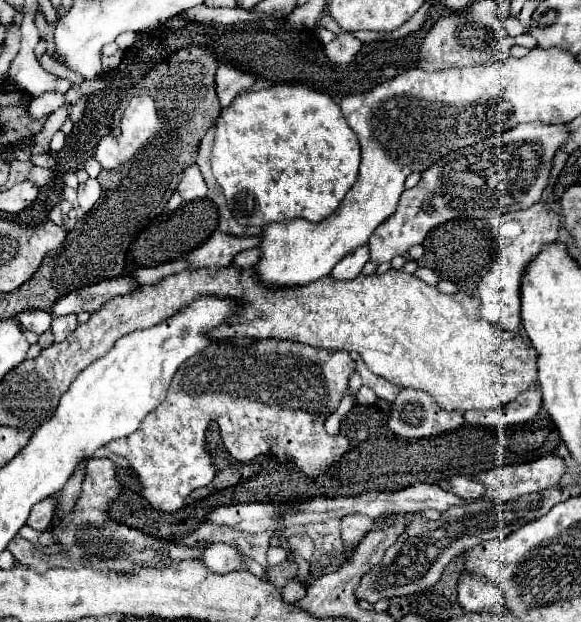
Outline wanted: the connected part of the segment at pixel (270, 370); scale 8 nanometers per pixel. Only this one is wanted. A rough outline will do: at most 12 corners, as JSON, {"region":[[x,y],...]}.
{"region":[[259,339],[213,343],[105,447],[143,499],[181,509],[233,459],[323,475],[351,447],[324,423],[355,361]]}

